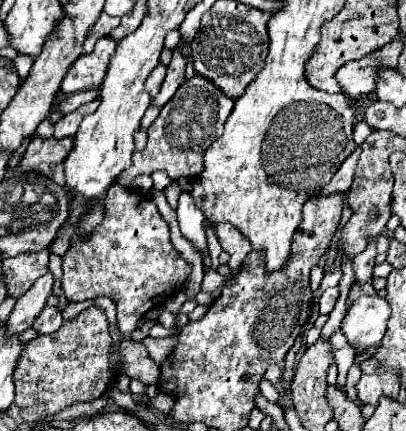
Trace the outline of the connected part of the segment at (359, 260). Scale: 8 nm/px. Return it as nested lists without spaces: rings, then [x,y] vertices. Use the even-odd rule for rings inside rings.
[[[370,243],[364,253],[356,255],[356,259],[352,261],[354,285],[360,285],[360,283],[368,283],[370,281],[372,269],[374,269],[374,259],[376,259],[376,243]]]

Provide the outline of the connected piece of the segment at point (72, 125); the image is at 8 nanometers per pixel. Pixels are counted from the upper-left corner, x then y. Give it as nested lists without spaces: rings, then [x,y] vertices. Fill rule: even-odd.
[[[100,97],[90,101],[90,103],[84,103],[80,105],[76,111],[64,115],[56,125],[54,125],[54,137],[74,137],[76,131],[78,131],[78,125],[80,121],[88,115],[88,113],[94,113],[100,105]]]

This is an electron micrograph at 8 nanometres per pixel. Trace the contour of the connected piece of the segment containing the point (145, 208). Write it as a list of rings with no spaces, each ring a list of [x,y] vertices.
[[[116,183],[108,187],[106,194],[104,221],[88,239],[76,235],[70,243],[70,251],[62,258],[61,285],[68,301],[86,301],[100,295],[116,301],[120,331],[128,335],[138,327],[144,313],[164,305],[168,295],[182,289],[190,265],[174,249],[168,223],[150,199],[136,189],[126,189]]]

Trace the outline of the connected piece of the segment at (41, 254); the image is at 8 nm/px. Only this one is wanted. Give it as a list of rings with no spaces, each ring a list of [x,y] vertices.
[[[38,251],[38,253],[20,253],[16,257],[4,259],[4,279],[8,287],[8,295],[20,297],[32,283],[48,273],[48,257],[50,251]]]

